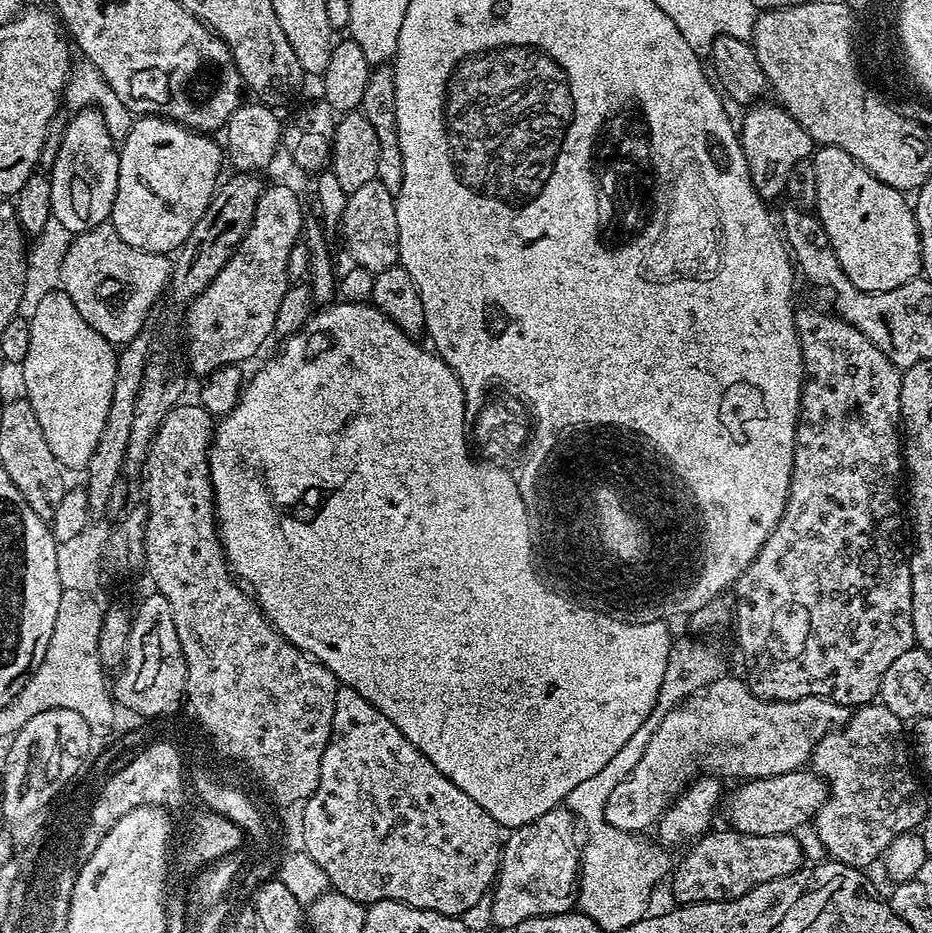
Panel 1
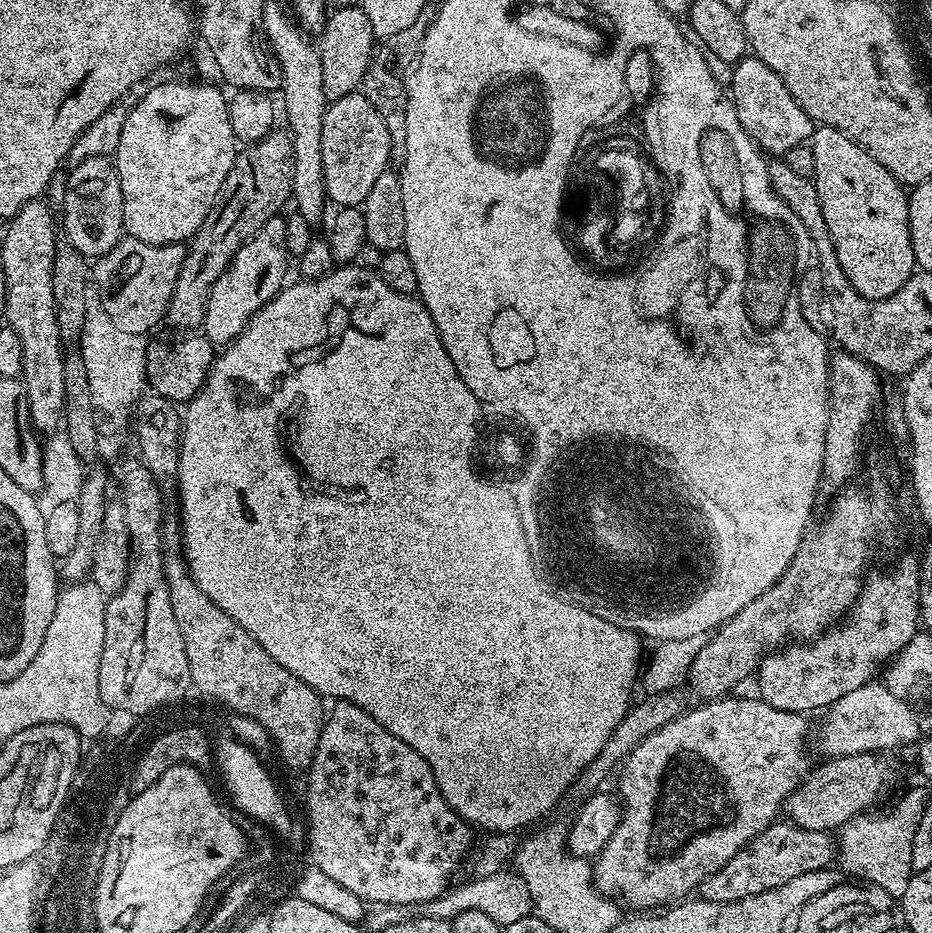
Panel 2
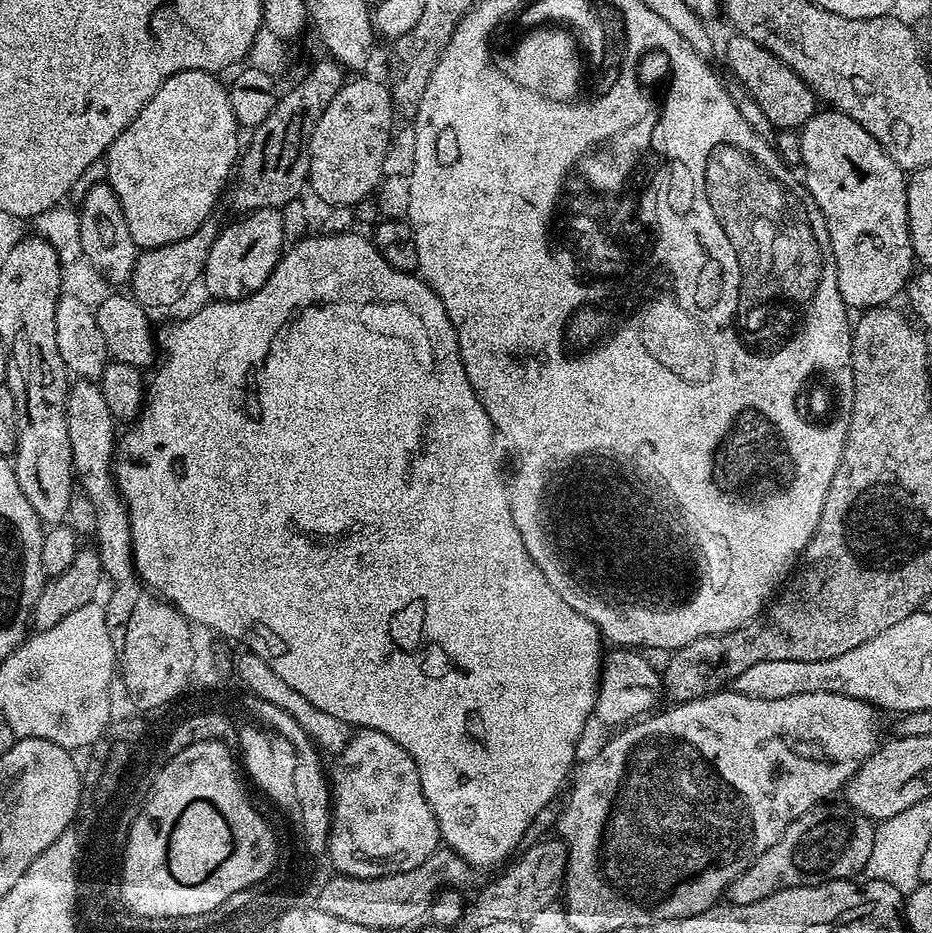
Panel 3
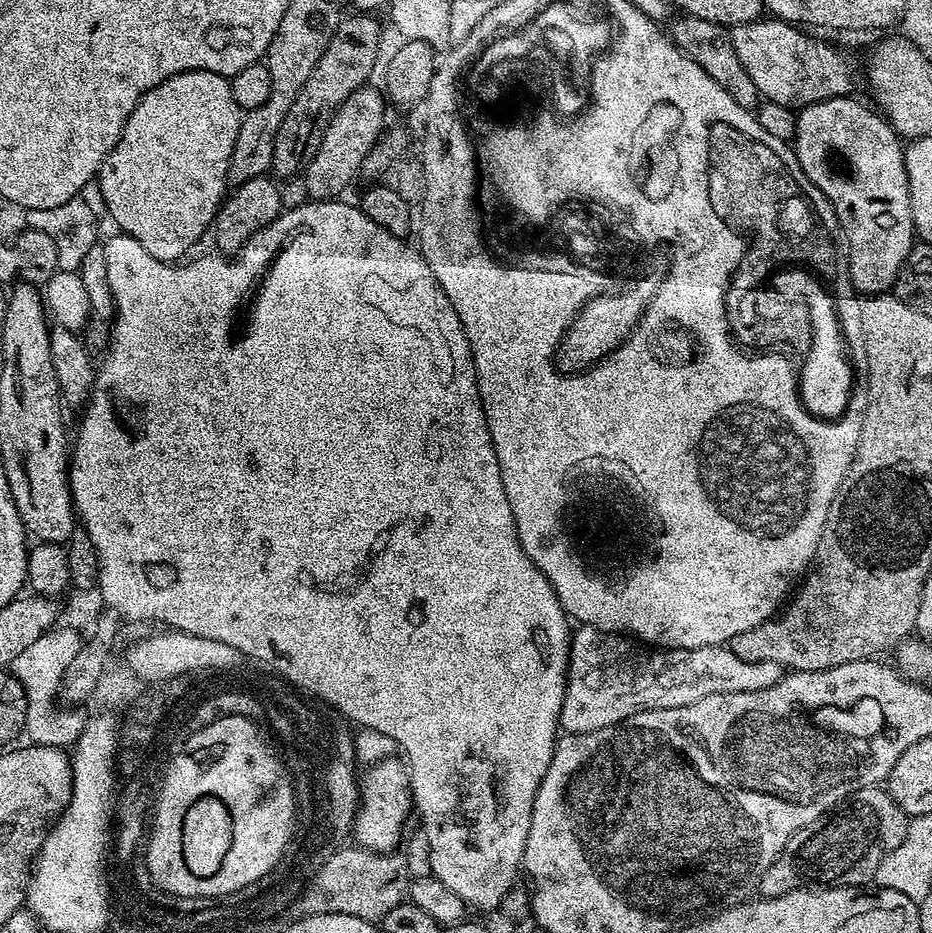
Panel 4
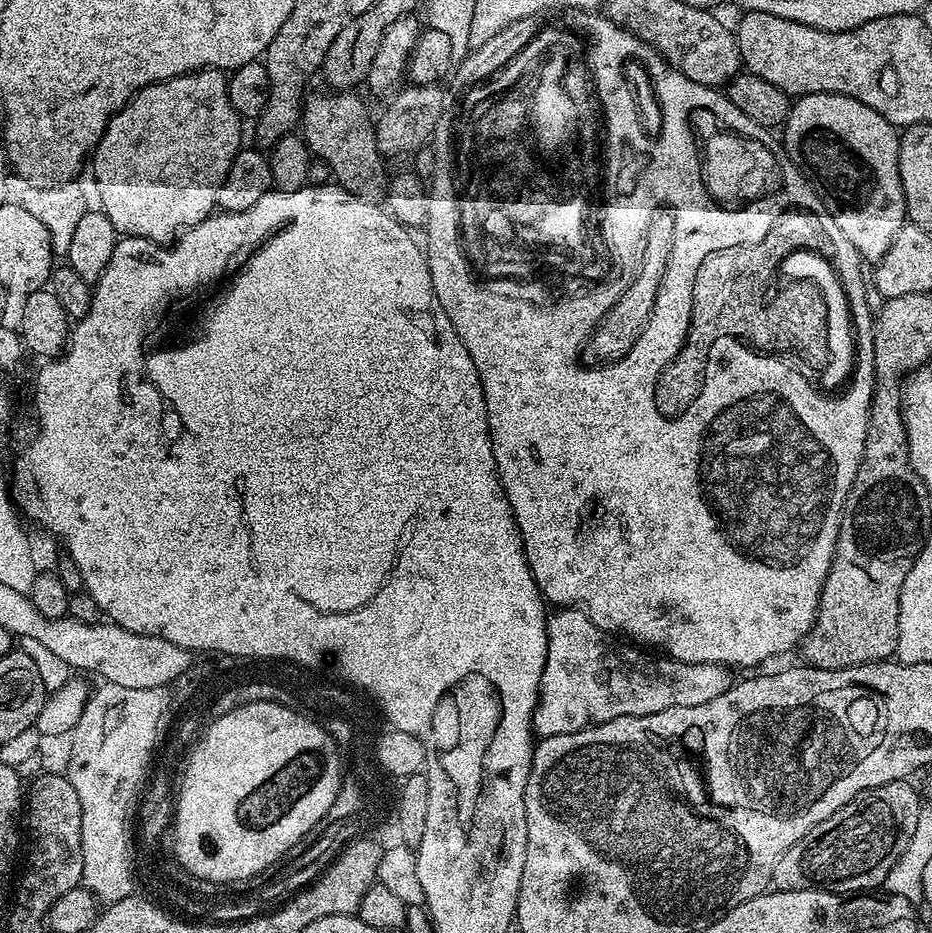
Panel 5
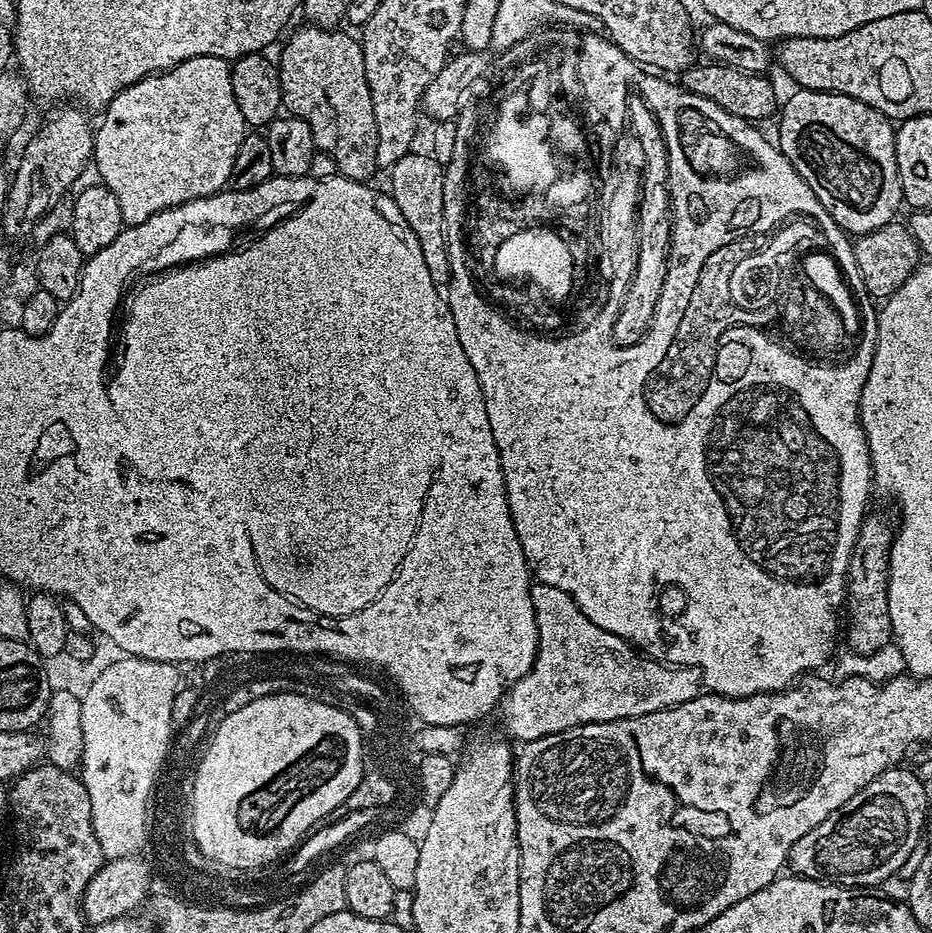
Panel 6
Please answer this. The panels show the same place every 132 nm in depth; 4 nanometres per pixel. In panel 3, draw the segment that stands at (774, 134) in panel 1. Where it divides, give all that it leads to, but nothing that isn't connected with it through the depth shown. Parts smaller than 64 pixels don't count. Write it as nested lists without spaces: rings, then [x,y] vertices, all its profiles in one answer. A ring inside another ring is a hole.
[[[732,34],[728,45],[724,48],[724,56],[728,59],[728,68],[737,76],[739,87],[752,95],[769,118],[773,126],[799,130],[804,127],[810,117],[818,111],[816,95],[810,86],[790,66],[786,66],[770,50],[758,46],[758,42],[750,42],[750,38],[739,34]]]

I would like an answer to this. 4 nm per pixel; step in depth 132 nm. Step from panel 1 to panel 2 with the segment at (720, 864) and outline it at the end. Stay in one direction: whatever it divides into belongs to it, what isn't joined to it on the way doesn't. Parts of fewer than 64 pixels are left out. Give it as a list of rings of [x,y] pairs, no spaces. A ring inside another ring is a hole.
[[[774,822],[762,834],[758,834],[745,848],[738,850],[722,870],[710,874],[700,884],[699,899],[725,904],[786,886],[793,878],[802,878],[802,874],[822,872],[834,860],[834,840],[827,832],[806,830],[791,822]]]

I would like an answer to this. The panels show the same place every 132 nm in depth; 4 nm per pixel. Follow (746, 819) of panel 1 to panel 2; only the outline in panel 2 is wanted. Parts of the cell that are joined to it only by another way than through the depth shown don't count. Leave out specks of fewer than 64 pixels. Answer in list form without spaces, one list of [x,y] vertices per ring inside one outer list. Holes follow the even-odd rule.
[[[863,752],[849,756],[825,759],[811,769],[786,801],[787,819],[806,830],[831,833],[848,821],[867,813],[879,796],[884,796],[896,784],[896,768],[887,755],[879,752]]]

